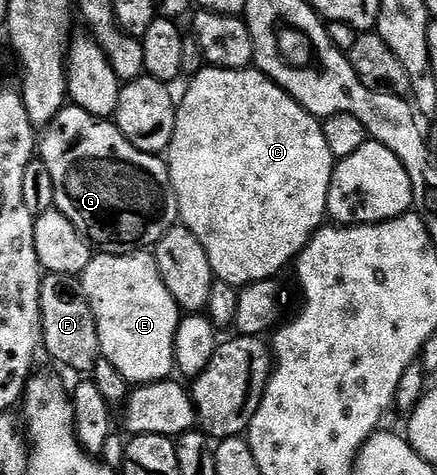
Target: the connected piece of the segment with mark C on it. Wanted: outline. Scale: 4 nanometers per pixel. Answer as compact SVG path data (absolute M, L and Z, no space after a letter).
M204 68L190 79L191 87L184 92L175 111L175 131L173 140L165 152L167 171L173 184L173 192L179 201L179 222L186 226L197 240L201 240L201 248L205 248L205 256L209 256L211 273L216 279L230 286L242 288L252 286L255 282L274 279L287 265L294 263L299 253L307 247L316 230L324 225L327 213L327 197L331 187L331 177L335 171L337 159L331 154L326 144L324 123L304 108L296 98L287 93L272 78L267 77L258 68L240 70L224 70Z

